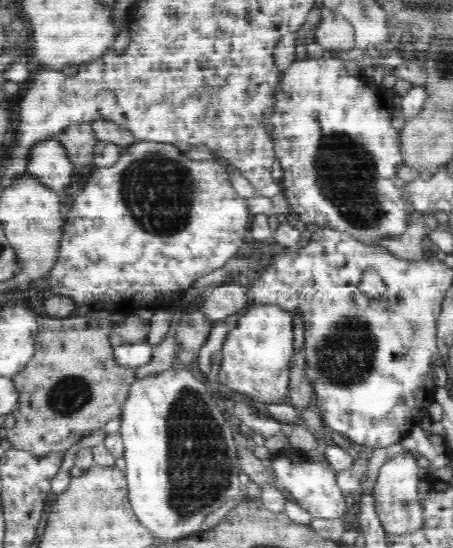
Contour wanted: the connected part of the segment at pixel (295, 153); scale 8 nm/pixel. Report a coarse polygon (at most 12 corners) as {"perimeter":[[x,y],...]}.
{"perimeter":[[295,59],[264,120],[303,224],[407,230],[394,98]]}

